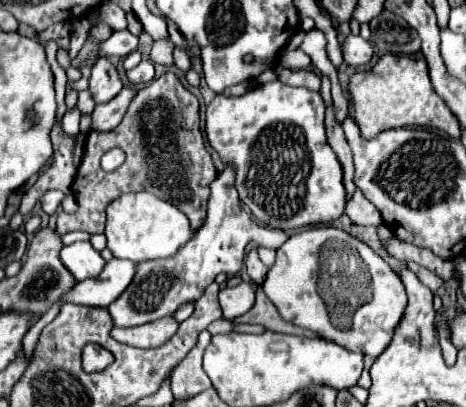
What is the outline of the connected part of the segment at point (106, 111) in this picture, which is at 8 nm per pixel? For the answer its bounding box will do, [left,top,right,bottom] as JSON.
[91,87,137,131]

